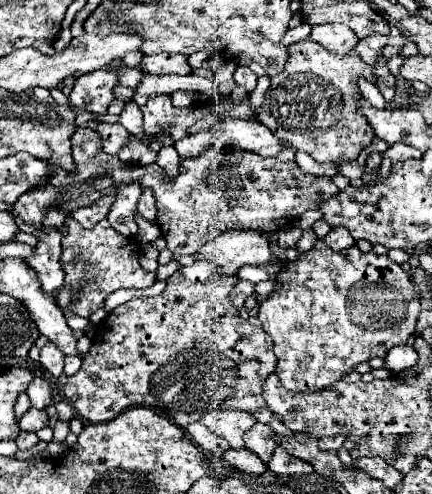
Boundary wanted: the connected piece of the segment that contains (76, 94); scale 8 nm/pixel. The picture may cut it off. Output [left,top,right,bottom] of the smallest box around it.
[68,71,118,115]

